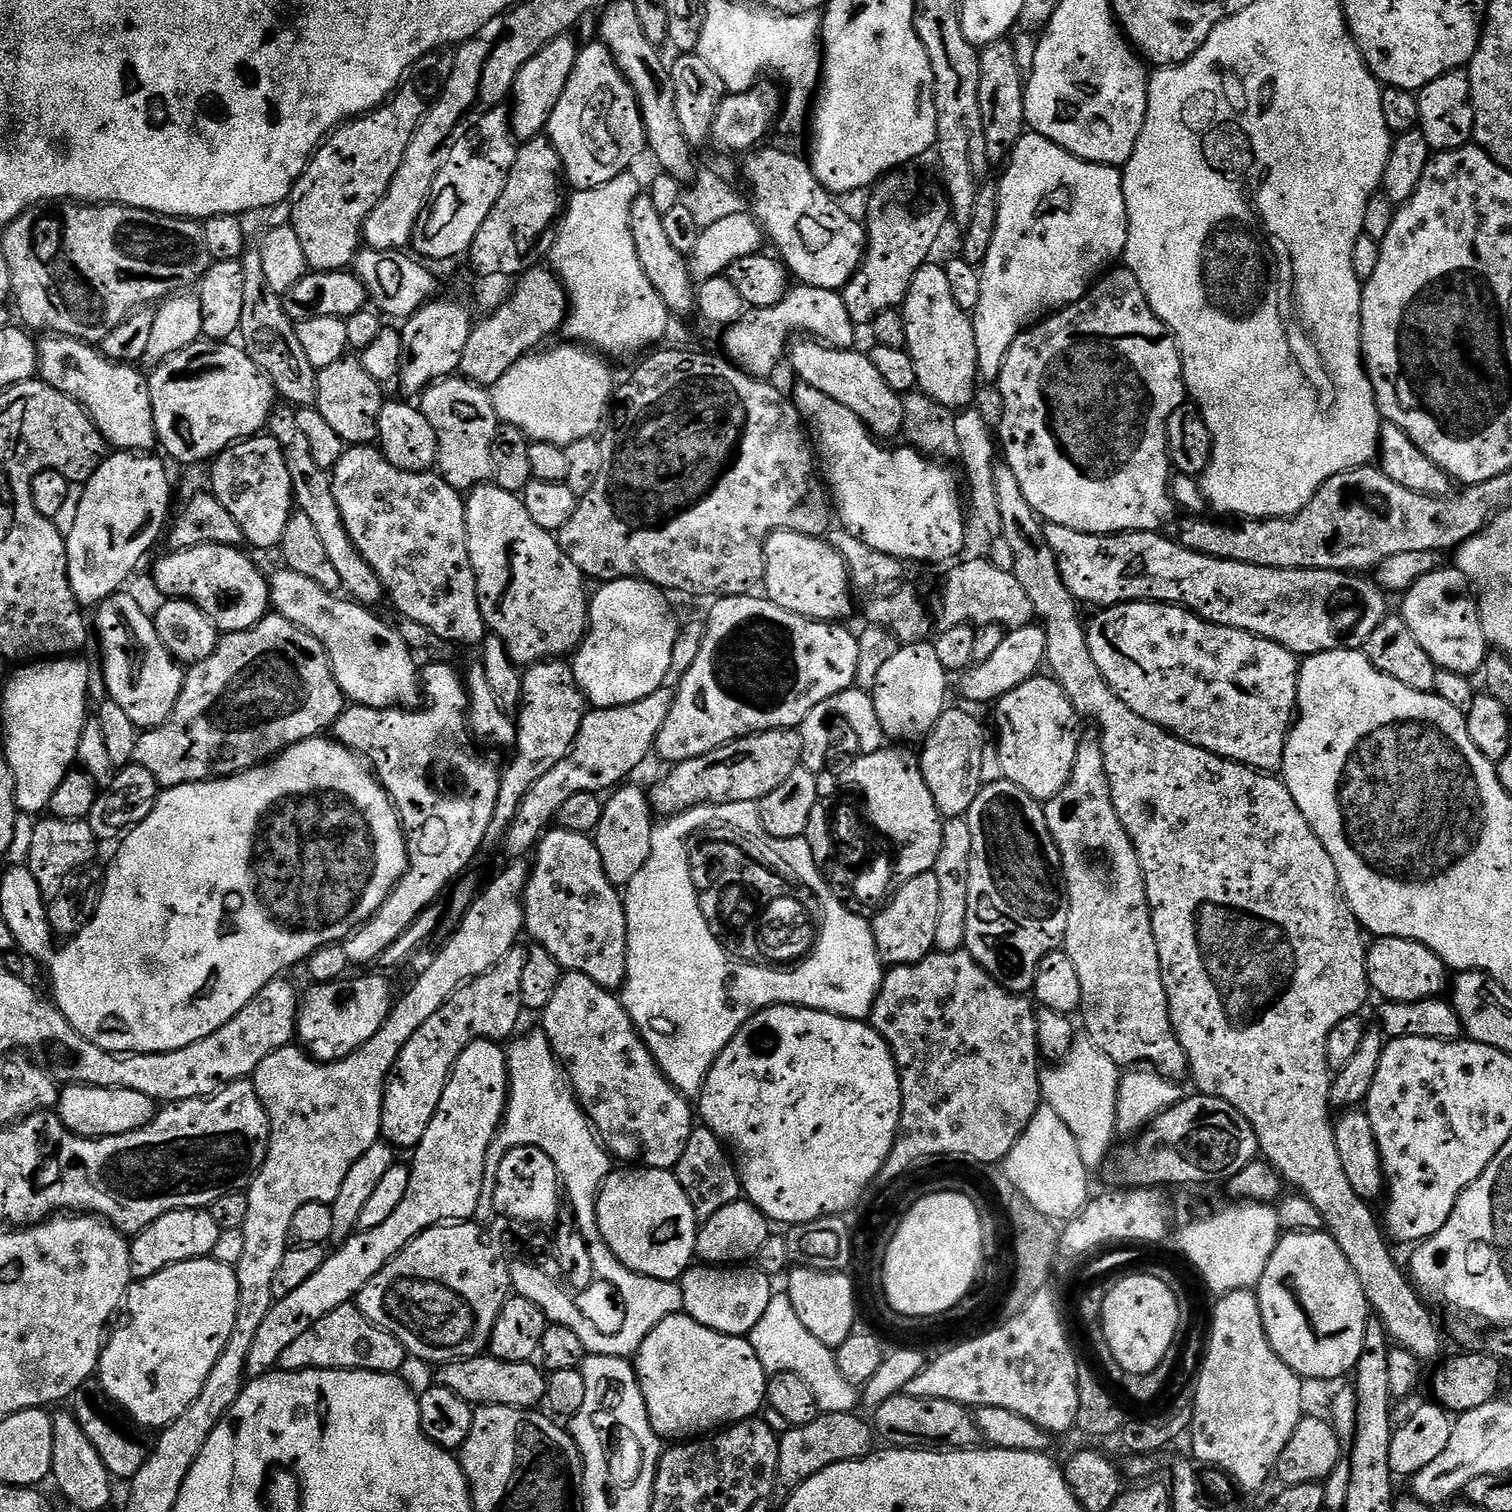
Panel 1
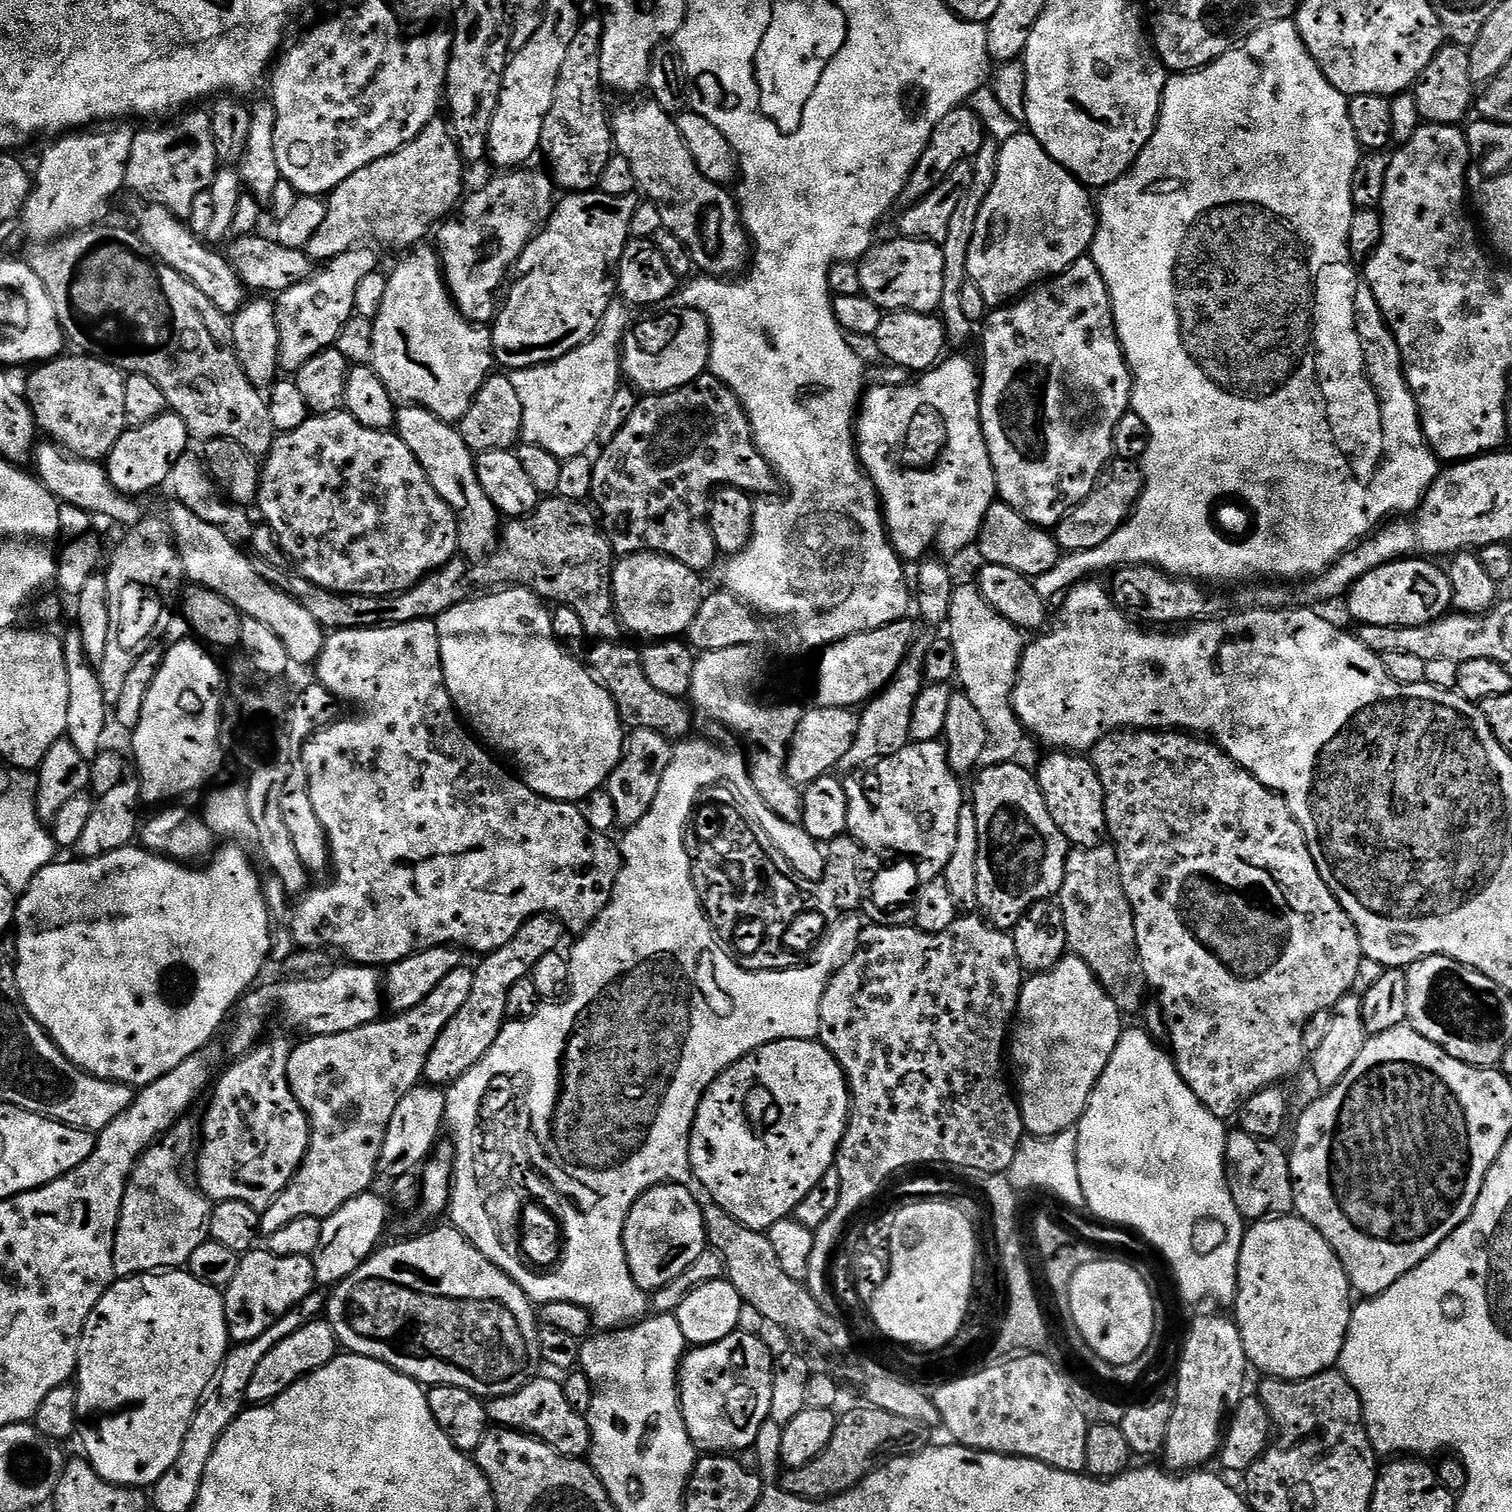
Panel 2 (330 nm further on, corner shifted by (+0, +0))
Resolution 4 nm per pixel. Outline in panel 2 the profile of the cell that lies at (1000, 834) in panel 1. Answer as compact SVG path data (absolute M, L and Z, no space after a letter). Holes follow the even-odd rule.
M1020 762L984 768L976 778L970 803L978 818L978 909L995 928L1011 930L1035 904L1059 897L1070 845L1062 830L1054 826L1054 818L1050 818L1035 775L1027 772Z

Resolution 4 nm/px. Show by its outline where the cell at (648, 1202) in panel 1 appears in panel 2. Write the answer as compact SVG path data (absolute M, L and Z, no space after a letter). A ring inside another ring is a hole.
M659 1184L634 1202L624 1223L624 1249L630 1274L640 1288L655 1290L674 1282L708 1244L704 1210L690 1189L688 1184Z

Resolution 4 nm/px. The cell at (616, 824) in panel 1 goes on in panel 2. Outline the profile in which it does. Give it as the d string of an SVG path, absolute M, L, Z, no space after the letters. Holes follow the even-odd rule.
M645 728L631 729L625 735L622 758L618 766L608 775L607 790L610 798L614 798L614 814L617 825L621 829L633 828L654 806L654 798L658 798L658 786L662 786L662 774L666 766L670 766L673 745L669 737Z

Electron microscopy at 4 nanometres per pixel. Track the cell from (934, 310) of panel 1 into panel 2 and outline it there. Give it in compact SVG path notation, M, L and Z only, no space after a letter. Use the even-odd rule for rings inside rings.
M895 238L885 244L877 243L859 261L862 274L862 293L869 296L885 313L935 313L942 302L943 250L929 240Z

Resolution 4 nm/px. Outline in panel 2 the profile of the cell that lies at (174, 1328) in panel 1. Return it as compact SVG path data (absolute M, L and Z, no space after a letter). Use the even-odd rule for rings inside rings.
M164 1270L159 1274L129 1276L112 1283L106 1290L106 1294L102 1294L98 1306L94 1306L90 1318L86 1318L74 1377L74 1387L78 1394L78 1410L76 1411L78 1437L80 1436L81 1442L84 1443L83 1455L94 1471L102 1478L106 1478L106 1482L121 1484L127 1488L147 1489L156 1484L158 1478L162 1478L162 1474L166 1474L166 1470L174 1466L174 1458L178 1458L182 1450L182 1442L190 1430L190 1422L196 1411L200 1409L201 1400L205 1399L206 1393L219 1377L220 1368L224 1365L224 1358L228 1355L229 1347L230 1337L221 1289L206 1286L206 1282L198 1282L198 1278L194 1278L186 1270Z

